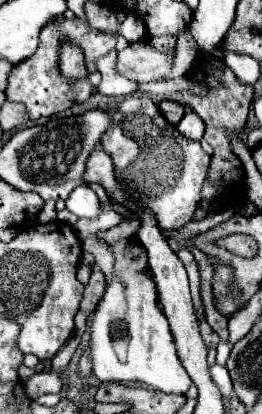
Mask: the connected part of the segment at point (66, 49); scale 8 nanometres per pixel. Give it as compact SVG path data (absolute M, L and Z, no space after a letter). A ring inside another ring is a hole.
M66 38L60 44L58 58L60 58L58 68L60 68L60 72L66 80L80 80L80 78L88 76L88 68L86 68L86 62L84 62L84 52L72 40Z

